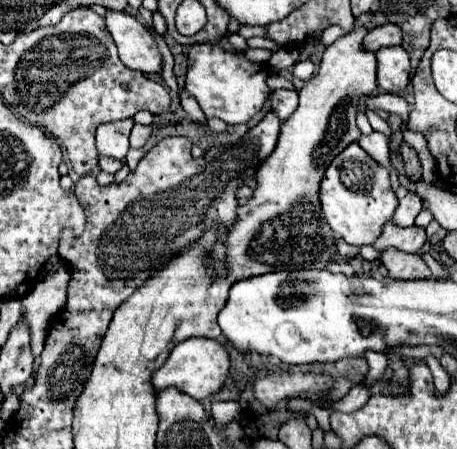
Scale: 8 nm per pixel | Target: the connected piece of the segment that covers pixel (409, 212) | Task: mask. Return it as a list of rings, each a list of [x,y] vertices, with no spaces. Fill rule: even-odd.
[[[412,193],[404,195],[400,199],[400,205],[398,205],[394,217],[392,217],[392,223],[396,227],[410,227],[410,225],[414,225],[414,219],[420,213],[420,209],[422,209],[422,201],[418,197],[414,197]]]

